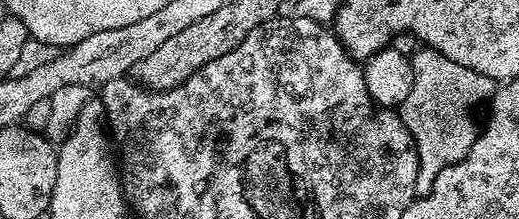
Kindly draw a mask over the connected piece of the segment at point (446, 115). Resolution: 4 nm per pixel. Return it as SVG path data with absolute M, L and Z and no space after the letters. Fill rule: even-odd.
M419 47L409 57L415 73L413 87L401 106L401 116L407 130L415 141L418 152L417 187L418 196L427 194L437 175L447 166L453 166L472 149L479 134L475 123L475 108L494 94L497 85L490 77L481 75L461 63L453 63L435 49Z

